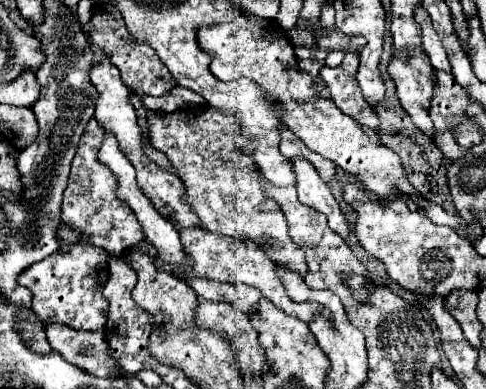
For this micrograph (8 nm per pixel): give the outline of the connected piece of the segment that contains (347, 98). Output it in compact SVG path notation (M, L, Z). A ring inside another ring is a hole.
M345 53L344 59L337 67L325 66L320 75L330 89L330 99L334 105L350 115L360 125L368 127L374 133L380 133L378 123L380 117L376 113L376 107L372 107L360 93L356 80L356 72L359 66L359 56L355 53Z

